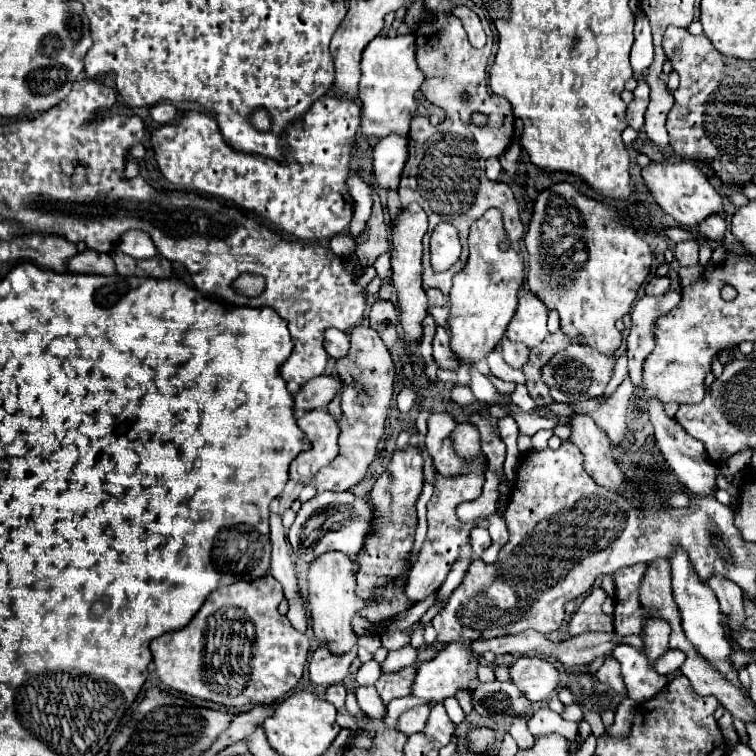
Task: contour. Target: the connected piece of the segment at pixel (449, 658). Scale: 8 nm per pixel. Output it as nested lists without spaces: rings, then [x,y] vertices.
[[[459,641],[459,643],[447,645],[435,659],[431,659],[419,667],[415,683],[411,687],[411,695],[425,699],[425,701],[433,701],[433,703],[439,703],[439,701],[445,701],[447,697],[453,697],[457,693],[457,689],[467,689],[469,681],[477,679],[479,659],[481,659],[481,655],[475,653],[471,649],[471,645],[467,645],[467,643]]]

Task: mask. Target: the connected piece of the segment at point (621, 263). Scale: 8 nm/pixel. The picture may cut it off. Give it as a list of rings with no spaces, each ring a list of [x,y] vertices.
[[[557,183],[555,187],[537,195],[529,229],[523,241],[529,253],[529,291],[535,293],[547,309],[555,309],[559,313],[561,331],[567,337],[581,339],[583,345],[589,345],[599,353],[613,357],[621,347],[621,333],[617,331],[615,321],[631,311],[637,299],[637,291],[649,275],[649,267],[653,263],[651,249],[643,237],[639,237],[637,229],[619,223],[619,211],[615,207],[607,207],[605,203],[581,195],[571,183]]]

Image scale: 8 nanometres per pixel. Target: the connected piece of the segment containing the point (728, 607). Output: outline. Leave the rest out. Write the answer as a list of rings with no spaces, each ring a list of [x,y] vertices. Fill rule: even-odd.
[[[711,575],[707,585],[715,591],[721,611],[725,615],[729,615],[729,623],[733,629],[741,629],[743,621],[745,621],[745,609],[743,609],[743,591],[731,583],[729,579],[721,577],[721,575]]]

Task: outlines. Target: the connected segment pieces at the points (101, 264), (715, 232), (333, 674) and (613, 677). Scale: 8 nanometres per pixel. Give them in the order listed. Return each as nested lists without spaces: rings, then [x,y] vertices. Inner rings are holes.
[[[85,249],[67,261],[67,269],[71,273],[97,273],[97,275],[113,275],[115,263],[107,253],[97,253],[93,249]]]
[[[717,213],[717,215],[709,215],[707,219],[703,219],[703,223],[697,225],[697,229],[699,229],[701,235],[705,235],[705,239],[709,239],[709,241],[717,241],[717,243],[719,243],[719,241],[723,239],[725,219],[723,219],[721,213]]]
[[[319,647],[311,661],[309,661],[309,677],[317,685],[333,685],[341,683],[343,677],[349,673],[349,665],[355,659],[355,649],[349,653],[333,653],[329,647]]]
[[[607,659],[603,663],[603,667],[597,671],[595,675],[603,685],[607,685],[609,689],[613,689],[615,693],[619,695],[625,695],[625,683],[623,683],[623,677],[621,677],[621,667],[615,659]]]

